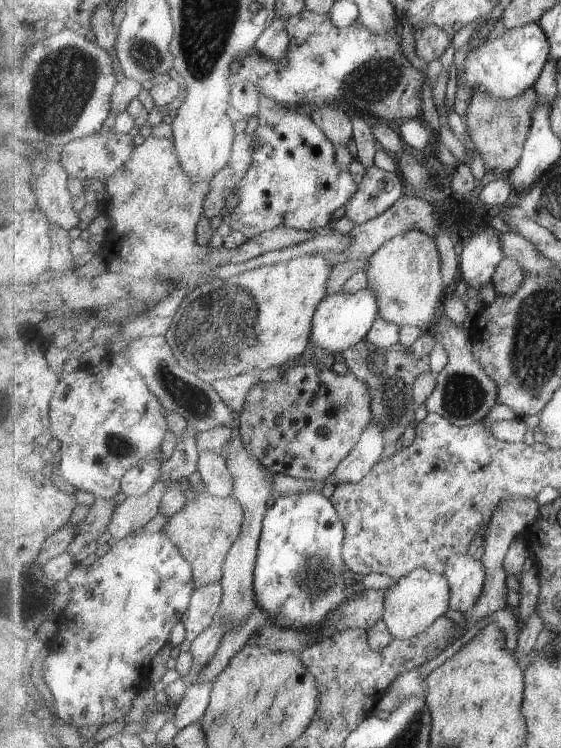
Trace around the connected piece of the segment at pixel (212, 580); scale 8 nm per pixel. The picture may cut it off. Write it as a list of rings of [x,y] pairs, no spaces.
[[[209,493],[191,499],[162,530],[174,540],[181,554],[191,563],[196,588],[222,582],[223,569],[231,547],[242,533],[245,510],[242,504],[231,497],[216,497]]]

